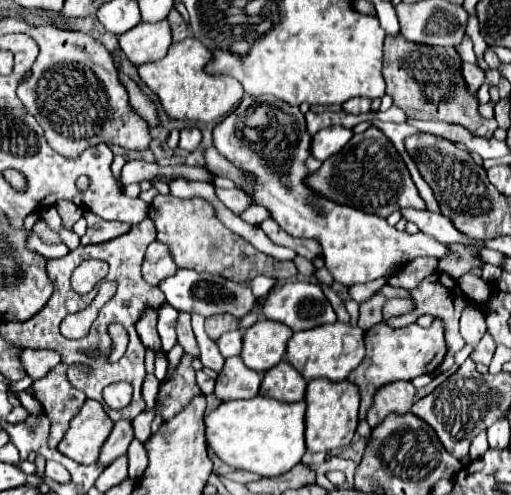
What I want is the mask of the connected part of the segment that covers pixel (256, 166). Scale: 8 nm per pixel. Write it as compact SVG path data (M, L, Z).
M244 95L240 105L222 119L214 131L214 147L244 173L254 177L250 199L254 205L262 205L270 211L270 217L292 237L316 239L322 247L326 269L332 277L350 287L356 283L368 283L380 277L390 277L404 263L416 257L444 259L450 251L448 245L438 243L426 233L400 233L388 225L384 217L352 209L320 197L320 193L308 189L306 159L310 157L312 135L306 129L304 115L298 107L288 105L272 95Z

